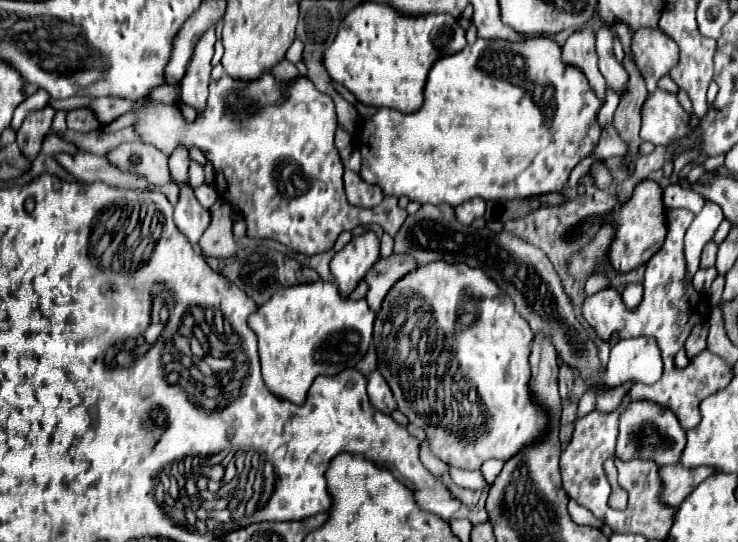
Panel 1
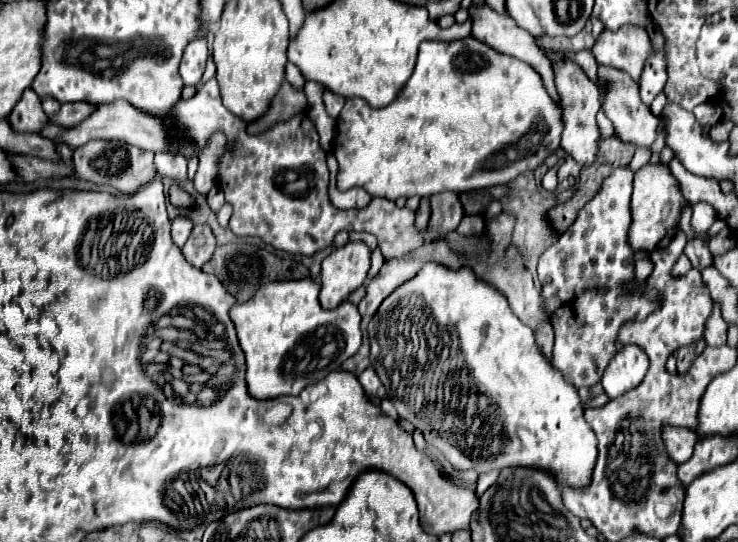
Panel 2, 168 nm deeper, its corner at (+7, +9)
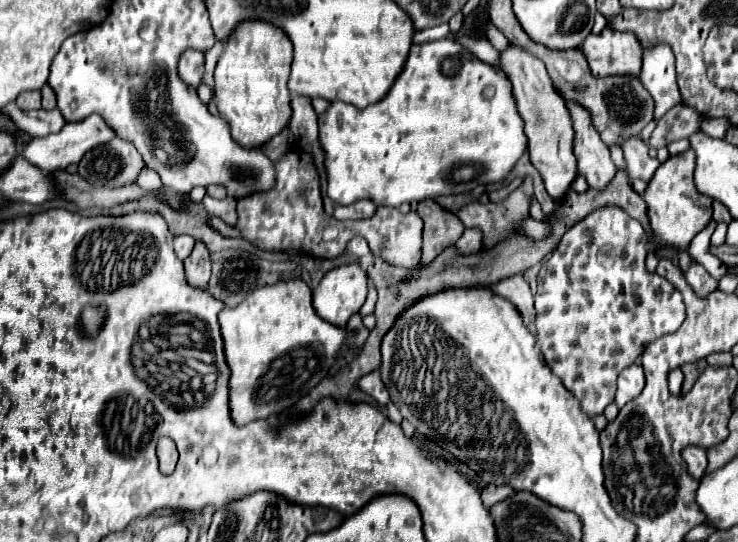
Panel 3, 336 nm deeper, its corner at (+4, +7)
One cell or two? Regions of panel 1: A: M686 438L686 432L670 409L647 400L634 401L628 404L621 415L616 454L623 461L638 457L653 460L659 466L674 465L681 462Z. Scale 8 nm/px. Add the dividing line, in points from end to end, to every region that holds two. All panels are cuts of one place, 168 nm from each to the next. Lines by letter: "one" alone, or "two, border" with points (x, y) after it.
A: one

